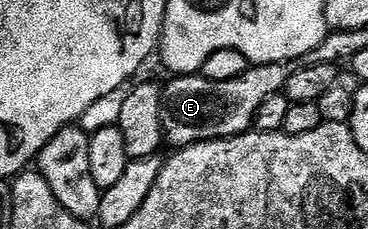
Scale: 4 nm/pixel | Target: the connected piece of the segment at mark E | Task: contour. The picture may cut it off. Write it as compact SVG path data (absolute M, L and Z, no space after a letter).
M257 64L249 67L243 76L230 78L226 82L214 82L199 74L172 78L162 88L165 141L179 150L198 142L241 136L255 125L262 102L283 93L284 84L292 71L291 67L283 64Z

